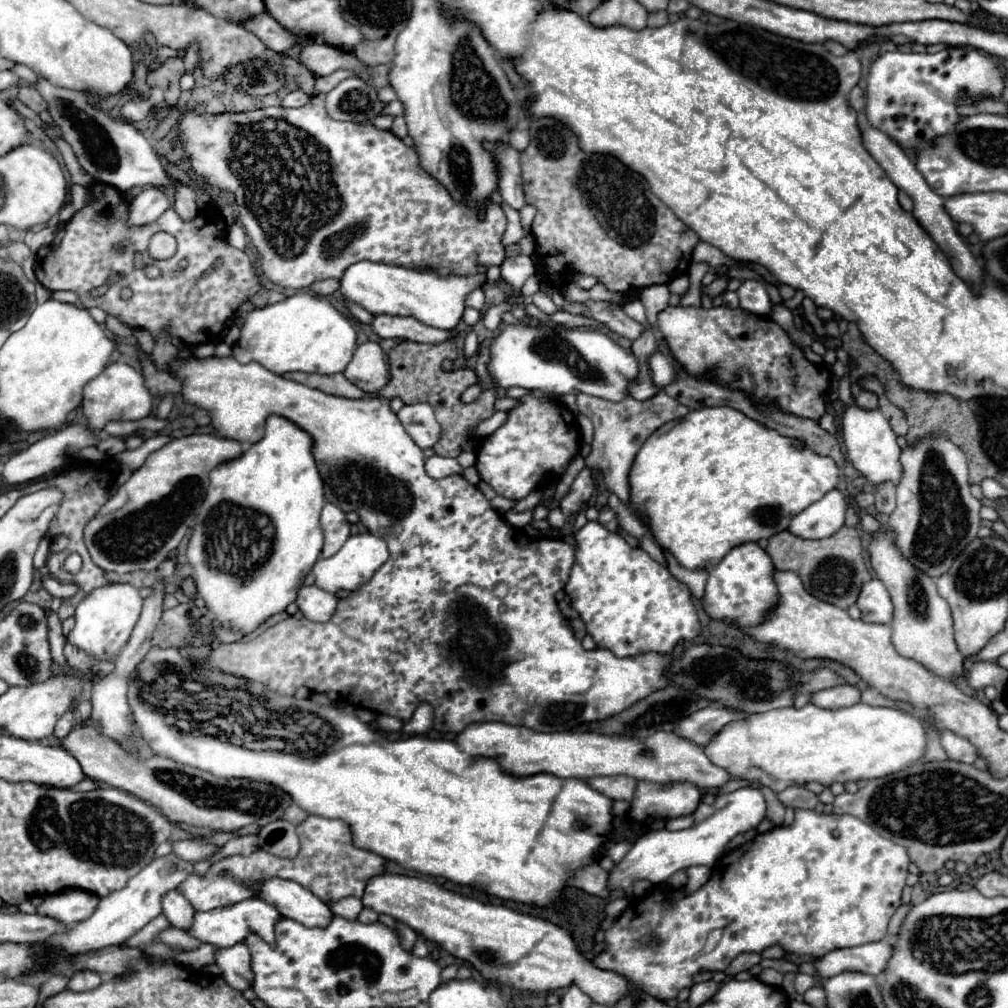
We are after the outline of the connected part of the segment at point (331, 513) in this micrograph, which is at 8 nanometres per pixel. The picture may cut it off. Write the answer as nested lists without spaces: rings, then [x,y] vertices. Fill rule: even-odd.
[[[327,503],[321,513],[321,529],[325,535],[325,545],[323,545],[321,557],[331,557],[349,539],[351,525],[345,519],[345,513],[341,509],[337,509],[333,503]]]

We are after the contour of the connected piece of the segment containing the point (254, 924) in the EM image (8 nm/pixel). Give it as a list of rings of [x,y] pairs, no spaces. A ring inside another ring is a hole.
[[[249,899],[249,901],[241,901],[237,905],[231,905],[231,907],[221,907],[221,909],[213,909],[213,911],[205,911],[205,913],[195,913],[195,925],[193,925],[193,929],[189,929],[189,933],[203,943],[215,945],[217,949],[233,947],[237,943],[243,943],[249,933],[259,935],[267,945],[275,947],[275,925],[281,919],[283,919],[283,915],[273,905],[265,903],[263,899]]]

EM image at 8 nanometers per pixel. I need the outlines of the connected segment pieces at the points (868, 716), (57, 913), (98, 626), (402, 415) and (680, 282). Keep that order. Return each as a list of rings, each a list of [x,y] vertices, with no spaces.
[[[809,703],[801,709],[787,707],[787,709],[773,709],[767,713],[749,715],[745,719],[735,719],[727,723],[709,741],[709,745],[705,745],[705,755],[711,759],[711,763],[725,769],[733,779],[757,781],[759,785],[769,787],[775,793],[781,793],[791,785],[805,785],[809,781],[831,785],[837,781],[847,783],[847,781],[885,777],[889,773],[897,773],[897,769],[917,763],[923,751],[925,751],[925,727],[921,719],[899,709],[871,707],[865,703],[833,711]]]
[[[67,889],[65,893],[57,893],[57,897],[45,897],[43,903],[37,907],[37,913],[55,917],[65,925],[73,925],[91,917],[97,905],[97,895],[85,893],[81,889]]]
[[[113,583],[107,587],[99,587],[77,605],[75,627],[67,635],[67,641],[99,661],[113,661],[121,651],[121,647],[129,641],[131,631],[141,615],[141,607],[143,599],[137,587],[129,583]]]
[[[417,403],[417,405],[403,405],[403,409],[397,413],[401,425],[409,433],[409,437],[421,447],[433,447],[433,443],[441,437],[441,427],[435,421],[431,405]]]
[[[685,275],[673,279],[673,281],[669,283],[669,291],[675,293],[675,295],[681,295],[681,297],[683,297],[683,295],[689,291],[689,279],[687,279]]]

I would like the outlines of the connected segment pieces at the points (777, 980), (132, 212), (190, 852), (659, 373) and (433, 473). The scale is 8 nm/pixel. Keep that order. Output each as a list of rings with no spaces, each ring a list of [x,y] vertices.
[[[763,969],[763,973],[759,975],[759,981],[771,985],[771,987],[781,987],[783,983],[783,973],[775,971],[775,969]]]
[[[143,189],[129,203],[129,219],[127,227],[145,227],[155,223],[171,205],[171,195],[163,189]]]
[[[195,837],[191,841],[173,843],[173,853],[177,853],[177,857],[181,857],[183,861],[189,861],[189,863],[197,863],[199,859],[209,857],[215,851],[217,851],[217,847],[203,843],[199,837]]]
[[[657,351],[651,359],[649,359],[651,371],[653,371],[653,381],[657,387],[665,387],[669,381],[673,381],[675,371],[671,365],[671,355],[663,355],[661,351]]]
[[[433,455],[425,461],[425,471],[429,477],[433,479],[443,479],[447,475],[455,475],[455,473],[461,473],[463,467],[457,463],[457,459],[449,459],[449,457],[439,457],[439,455]]]

